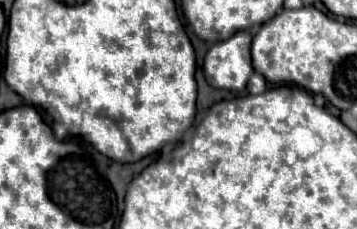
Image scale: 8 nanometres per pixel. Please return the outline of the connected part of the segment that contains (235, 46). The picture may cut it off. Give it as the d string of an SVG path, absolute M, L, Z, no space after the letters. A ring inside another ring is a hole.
M248 30L236 32L224 42L216 42L204 58L206 82L214 88L242 90L254 74L250 58L252 34Z

